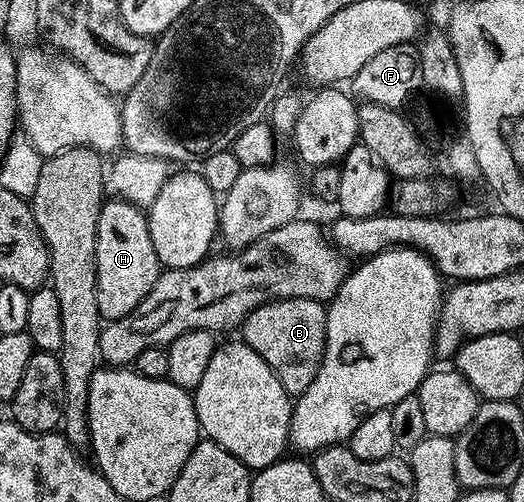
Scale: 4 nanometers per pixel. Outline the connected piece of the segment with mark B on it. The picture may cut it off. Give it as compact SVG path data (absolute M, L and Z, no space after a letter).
M273 300L254 308L241 325L243 343L257 350L263 361L287 391L288 397L297 398L309 390L309 382L317 378L327 345L327 310L318 300Z

